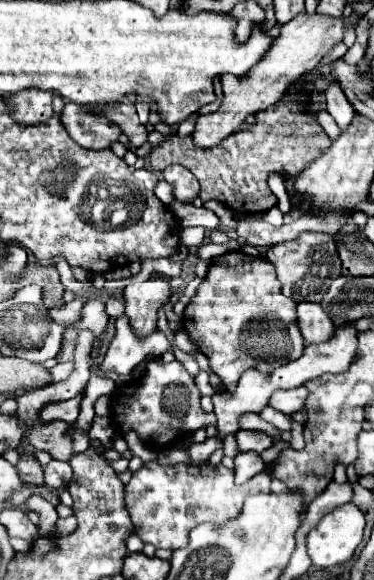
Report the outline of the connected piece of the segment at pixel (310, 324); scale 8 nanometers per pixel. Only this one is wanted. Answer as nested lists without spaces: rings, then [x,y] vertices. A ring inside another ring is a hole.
[[[299,303],[297,315],[299,315],[297,323],[307,345],[329,341],[333,337],[335,325],[319,303]]]

